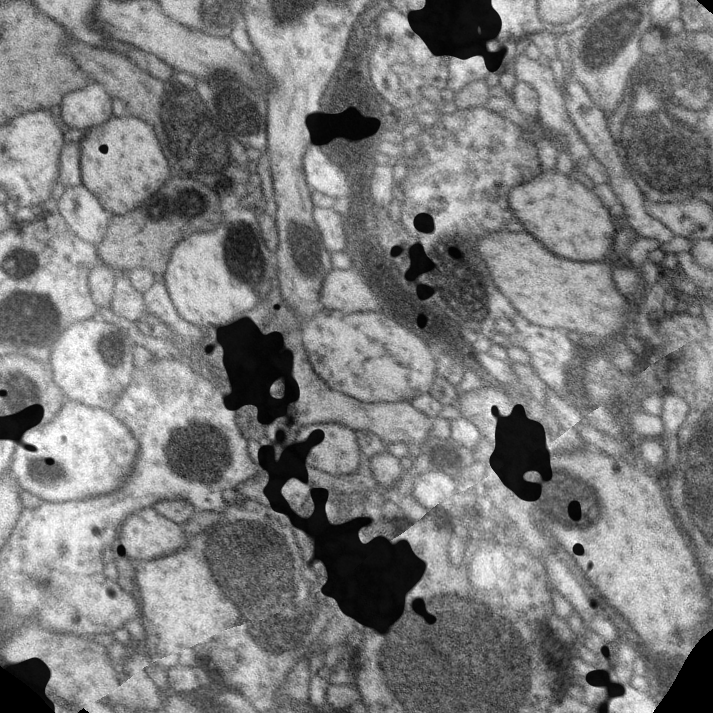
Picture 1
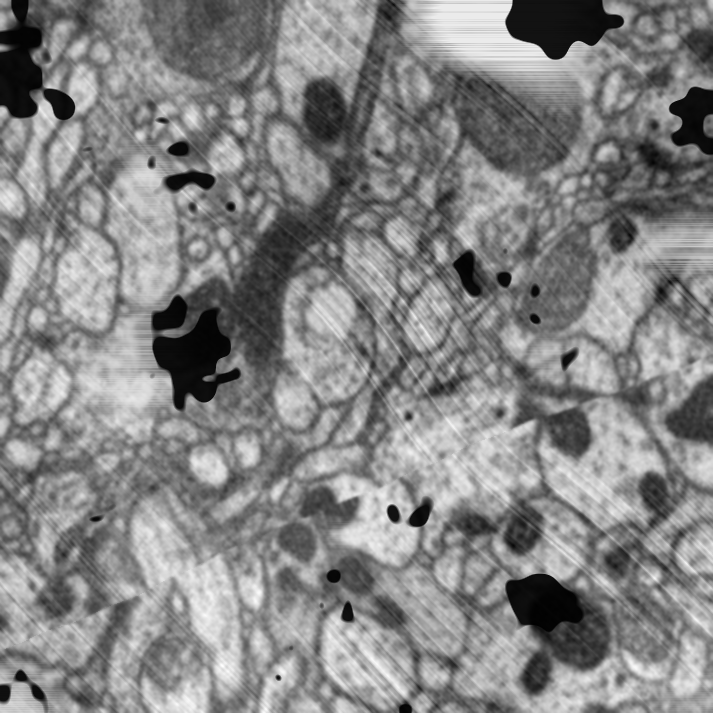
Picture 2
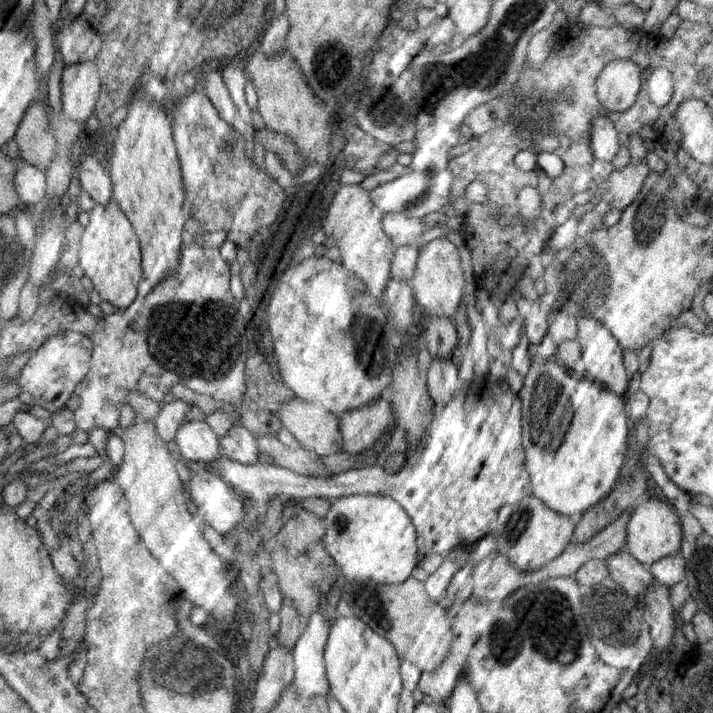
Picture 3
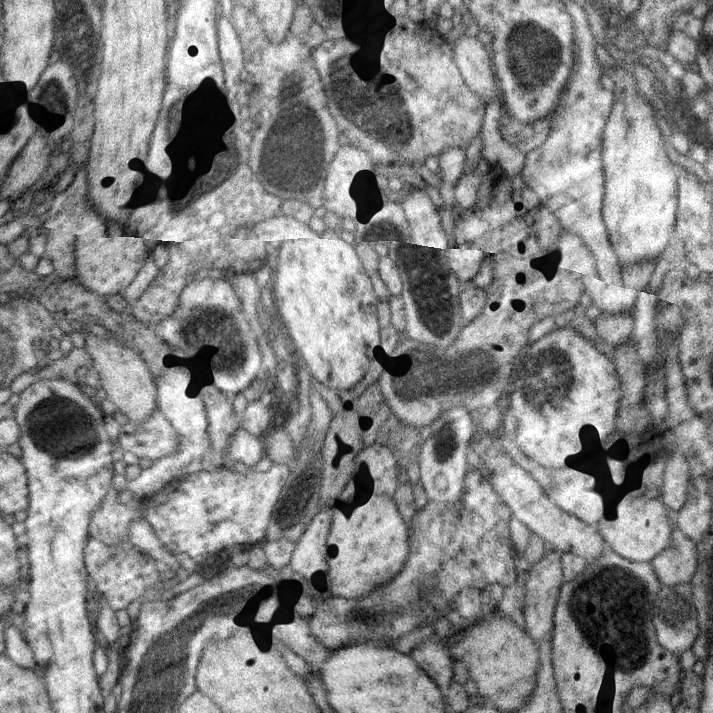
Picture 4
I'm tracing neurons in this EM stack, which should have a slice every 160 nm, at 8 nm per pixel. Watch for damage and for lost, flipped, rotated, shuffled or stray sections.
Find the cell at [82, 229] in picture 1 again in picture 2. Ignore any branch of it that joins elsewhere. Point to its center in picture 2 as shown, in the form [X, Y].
[433, 672]

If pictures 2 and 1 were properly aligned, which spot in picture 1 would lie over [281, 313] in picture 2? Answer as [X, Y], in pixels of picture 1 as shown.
[413, 333]

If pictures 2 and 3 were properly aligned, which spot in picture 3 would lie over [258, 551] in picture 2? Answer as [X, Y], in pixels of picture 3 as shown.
[261, 564]

